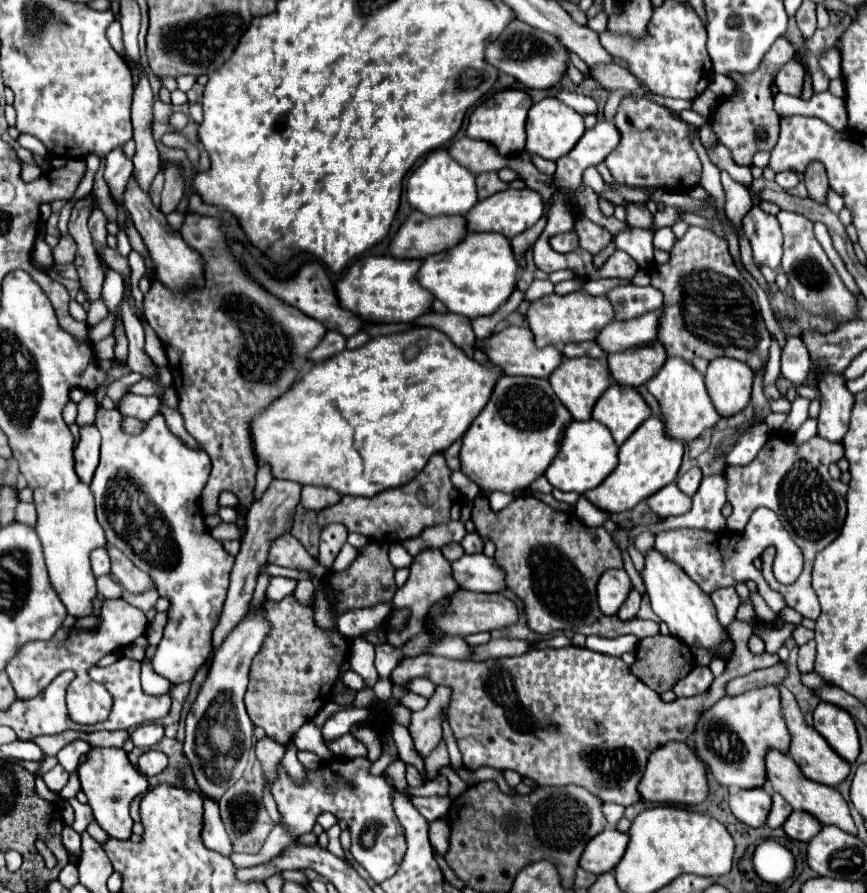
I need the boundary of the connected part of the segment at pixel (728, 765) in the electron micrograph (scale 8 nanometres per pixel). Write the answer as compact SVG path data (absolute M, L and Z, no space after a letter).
M770 684L752 688L740 696L724 696L700 718L694 740L696 754L722 786L732 790L764 786L764 752L768 752L768 748L786 752L790 744L790 734L780 710L778 688Z

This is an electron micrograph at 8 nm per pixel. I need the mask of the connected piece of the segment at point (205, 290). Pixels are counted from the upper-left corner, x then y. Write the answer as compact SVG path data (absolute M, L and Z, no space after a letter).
M186 214L180 234L204 260L204 286L186 292L170 292L153 276L150 290L144 296L144 316L164 346L168 368L174 376L174 390L178 392L178 410L184 416L186 428L212 460L212 472L202 492L202 510L206 514L216 514L218 496L224 490L234 492L240 504L248 508L252 504L252 484L258 470L250 440L250 420L292 386L300 368L306 364L306 354L322 340L326 328L310 316L304 316L298 308L278 300L244 270L246 266L230 248L220 218Z

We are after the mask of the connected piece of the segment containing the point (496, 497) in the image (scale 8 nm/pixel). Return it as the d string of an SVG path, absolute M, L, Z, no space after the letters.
M492 492L492 494L490 494L490 498L488 498L488 504L490 504L490 508L496 512L496 510L506 508L506 506L508 506L512 500L514 500L514 496L512 496L512 494L504 494L504 492Z

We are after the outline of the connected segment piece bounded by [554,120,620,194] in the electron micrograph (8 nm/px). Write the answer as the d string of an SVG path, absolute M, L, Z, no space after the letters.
M598 122L592 130L586 130L580 144L576 144L576 148L572 148L572 152L568 152L568 156L562 156L556 164L556 186L566 192L566 194L574 194L576 188L582 184L582 172L588 166L596 166L600 162L604 162L604 158L612 152L612 148L616 148L618 144L618 132L616 126L612 122Z

